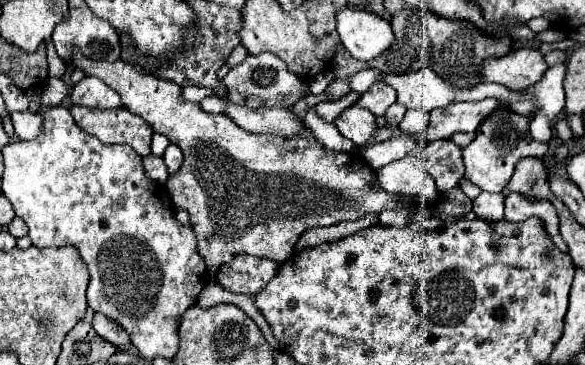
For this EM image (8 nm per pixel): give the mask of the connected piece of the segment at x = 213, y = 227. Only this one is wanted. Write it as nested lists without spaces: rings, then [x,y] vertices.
[[[76,52],[74,66],[84,70],[86,76],[96,76],[104,80],[108,86],[112,86],[116,92],[120,92],[122,102],[128,110],[142,116],[146,122],[150,122],[154,132],[168,136],[172,144],[182,148],[184,164],[178,174],[168,178],[166,188],[174,206],[190,214],[190,226],[194,228],[198,254],[206,262],[210,274],[216,274],[216,270],[224,262],[230,262],[232,254],[252,254],[270,258],[274,262],[284,262],[290,258],[292,248],[298,242],[298,236],[308,228],[330,226],[342,220],[356,220],[372,212],[380,214],[386,208],[410,210],[414,214],[422,214],[424,218],[442,218],[446,222],[460,220],[460,216],[448,216],[442,212],[434,214],[432,206],[436,204],[430,200],[384,192],[378,184],[376,170],[372,170],[370,184],[370,166],[358,152],[350,154],[326,150],[322,144],[316,142],[314,134],[308,128],[302,130],[296,138],[280,138],[276,134],[250,134],[242,130],[226,114],[210,114],[204,112],[198,102],[182,100],[182,86],[178,86],[176,82],[152,74],[142,74],[140,70],[136,70],[136,66],[128,62],[92,62],[90,58],[84,58],[80,52]]]

